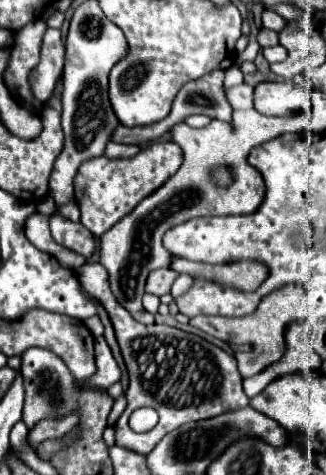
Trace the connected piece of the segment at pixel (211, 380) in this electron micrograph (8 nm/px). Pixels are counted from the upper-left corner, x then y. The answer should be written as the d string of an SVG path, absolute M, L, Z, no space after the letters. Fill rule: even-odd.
M86 262L82 268L78 268L78 280L86 294L90 298L96 298L106 308L128 368L128 406L114 428L118 446L146 456L162 440L164 434L172 432L172 426L214 418L224 412L250 406L250 398L242 390L238 362L232 354L224 352L222 348L210 344L196 334L188 334L184 330L164 324L146 326L136 322L130 312L126 312L126 308L122 308L112 296L108 286L108 274L98 262ZM140 406L152 406L160 416L158 424L146 434L136 434L128 426L128 416Z

